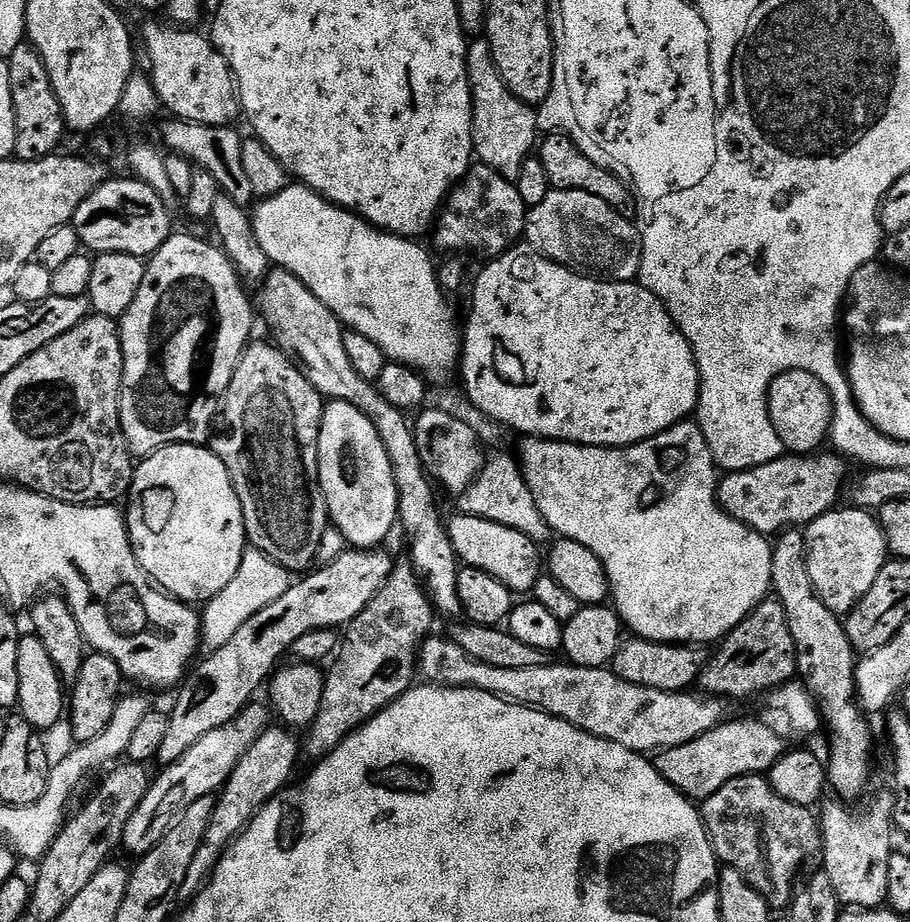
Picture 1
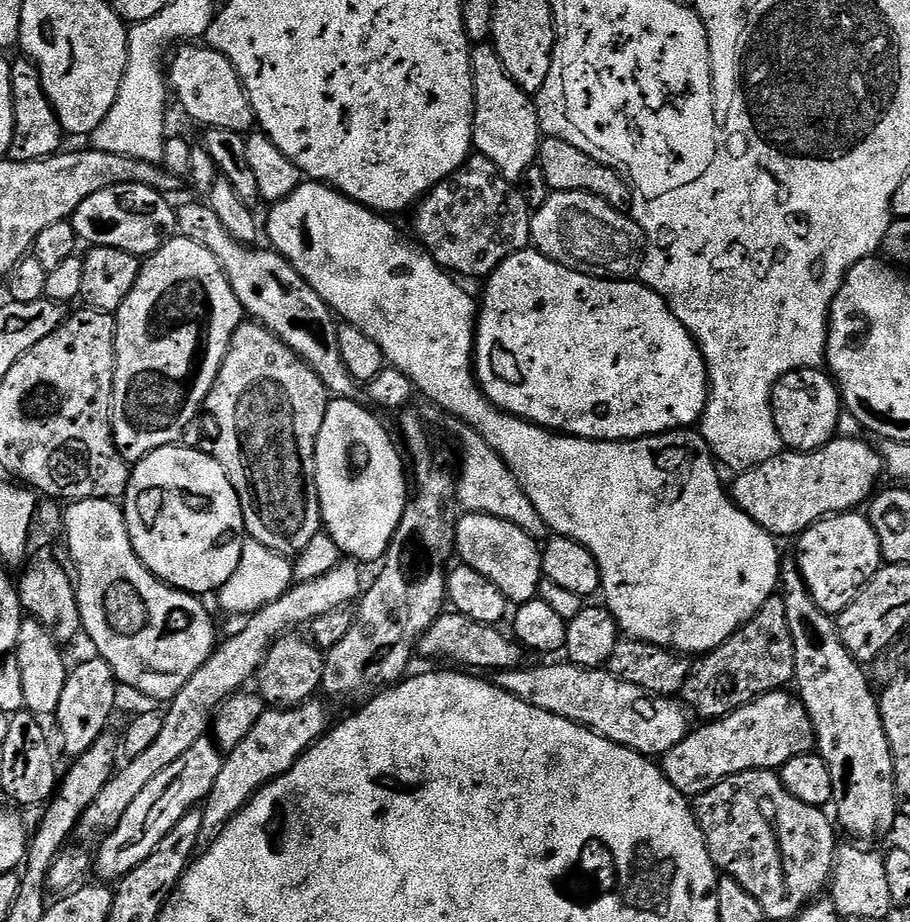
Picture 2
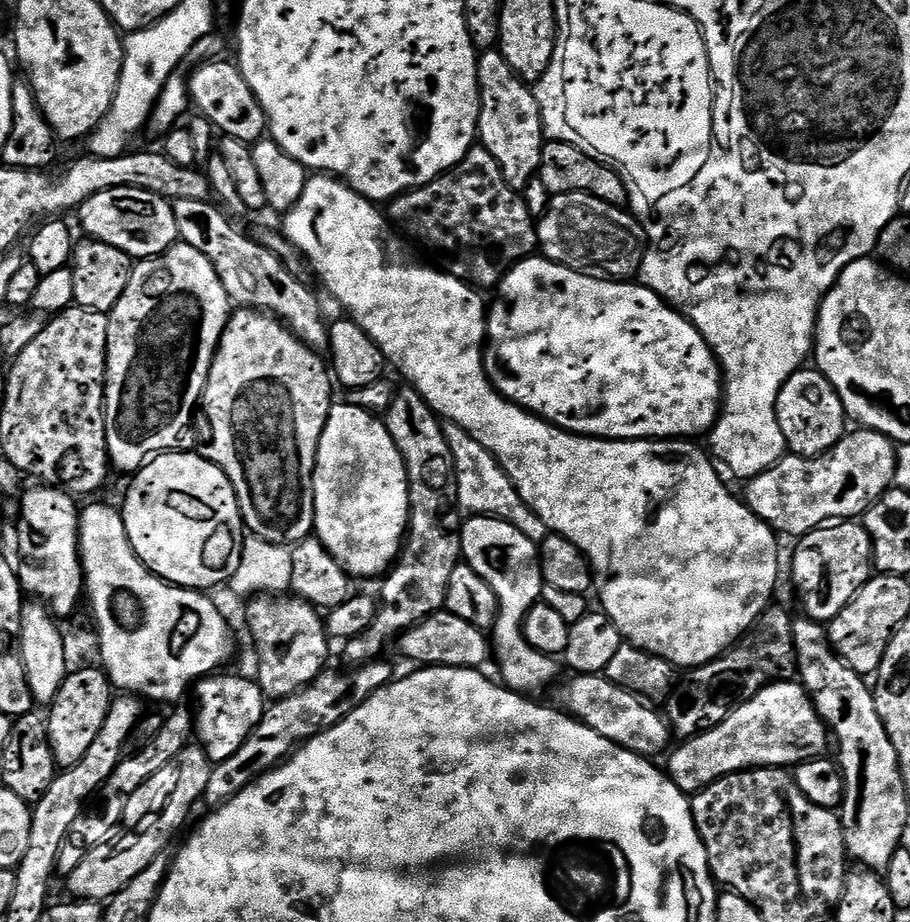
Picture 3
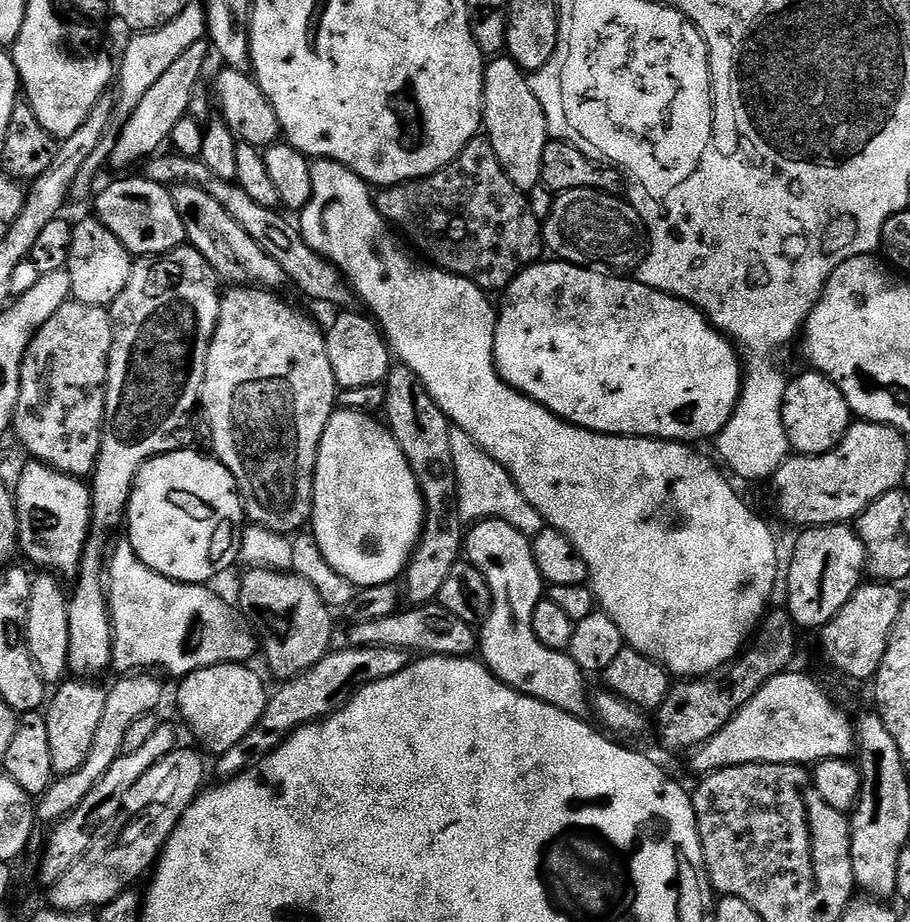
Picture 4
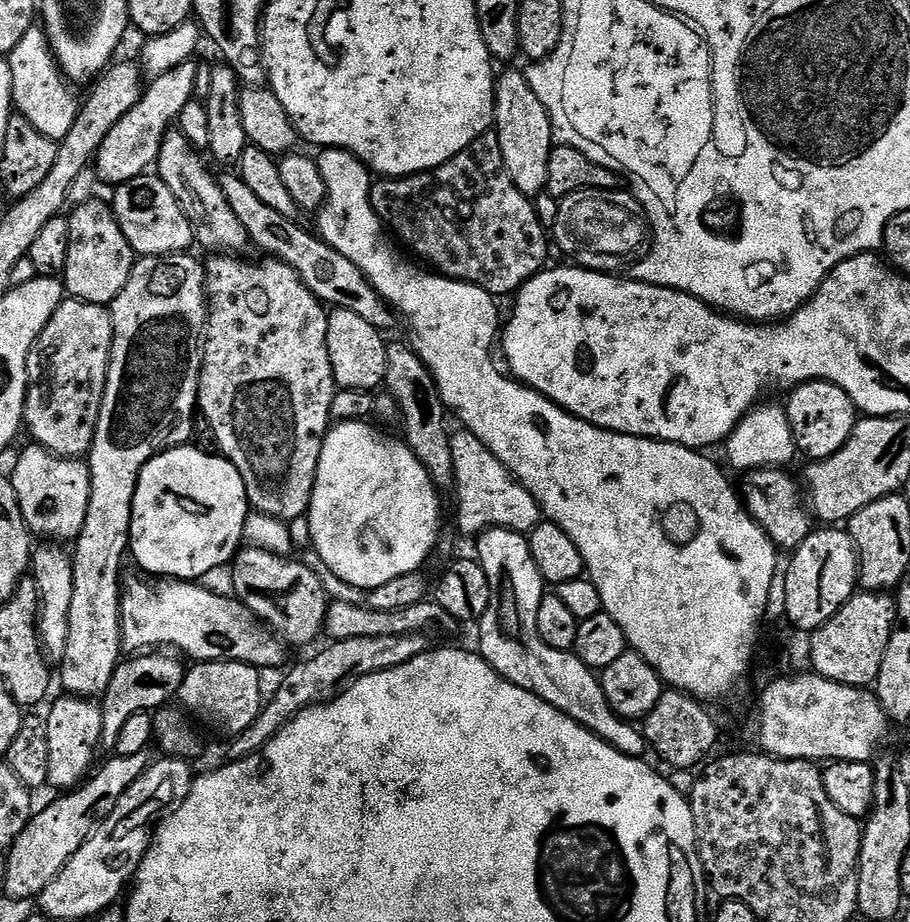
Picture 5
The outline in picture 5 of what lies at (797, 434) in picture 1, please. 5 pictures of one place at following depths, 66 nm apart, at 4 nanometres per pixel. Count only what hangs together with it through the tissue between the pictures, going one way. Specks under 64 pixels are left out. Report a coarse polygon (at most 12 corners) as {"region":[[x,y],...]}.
{"region":[[825,380],[791,389],[797,449],[825,460],[847,440],[858,409]]}

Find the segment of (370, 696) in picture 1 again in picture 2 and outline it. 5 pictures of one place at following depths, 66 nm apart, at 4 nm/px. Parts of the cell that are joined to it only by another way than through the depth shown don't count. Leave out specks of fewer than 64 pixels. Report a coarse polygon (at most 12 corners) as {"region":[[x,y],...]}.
{"region":[[419,411],[398,419],[410,502],[327,649],[336,696],[400,683],[446,611],[457,485]]}

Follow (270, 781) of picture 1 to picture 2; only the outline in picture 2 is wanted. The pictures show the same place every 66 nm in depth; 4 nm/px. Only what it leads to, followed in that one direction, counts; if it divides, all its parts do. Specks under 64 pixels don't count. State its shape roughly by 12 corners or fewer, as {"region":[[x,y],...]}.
{"region":[[320,698],[263,712],[202,801],[200,844],[333,727]]}

